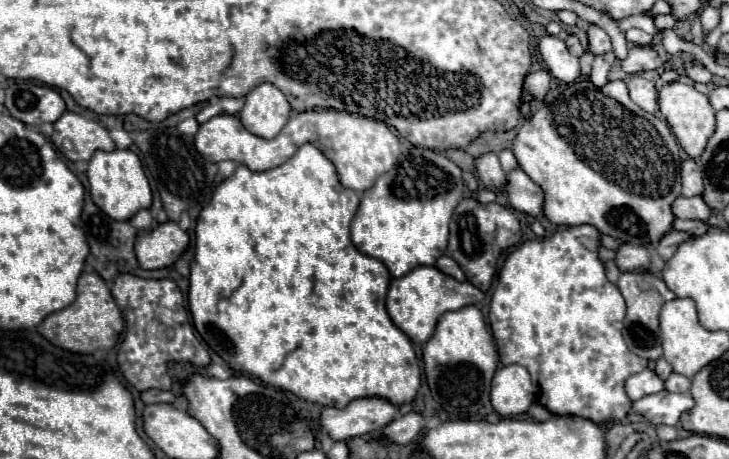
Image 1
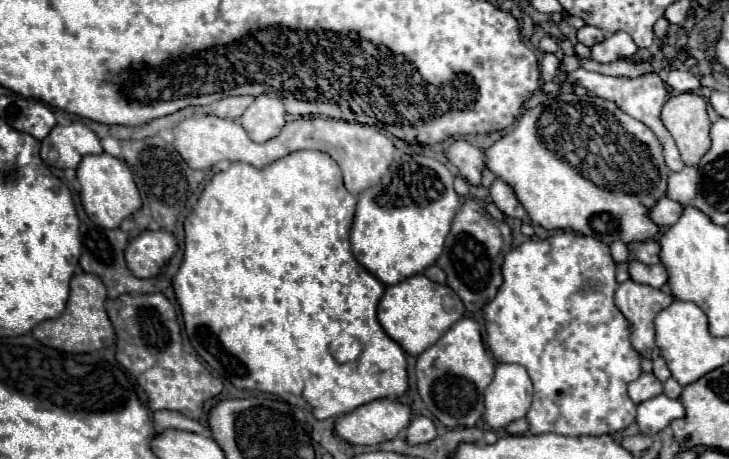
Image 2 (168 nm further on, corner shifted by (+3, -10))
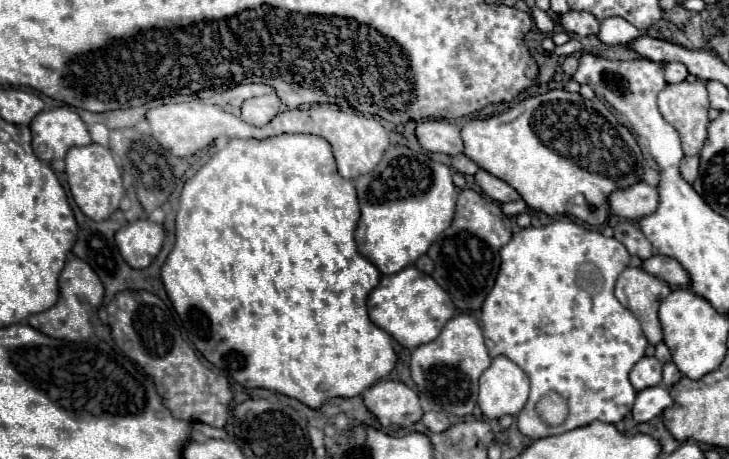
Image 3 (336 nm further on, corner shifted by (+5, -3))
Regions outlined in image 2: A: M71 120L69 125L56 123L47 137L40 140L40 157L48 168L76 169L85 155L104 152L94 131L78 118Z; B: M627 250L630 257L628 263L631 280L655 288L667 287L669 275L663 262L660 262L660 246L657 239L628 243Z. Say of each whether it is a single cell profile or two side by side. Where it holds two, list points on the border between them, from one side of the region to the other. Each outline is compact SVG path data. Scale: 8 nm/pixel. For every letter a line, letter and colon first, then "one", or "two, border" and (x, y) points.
A: one
B: two, border (630, 259), (634, 258), (646, 264), (660, 262)

